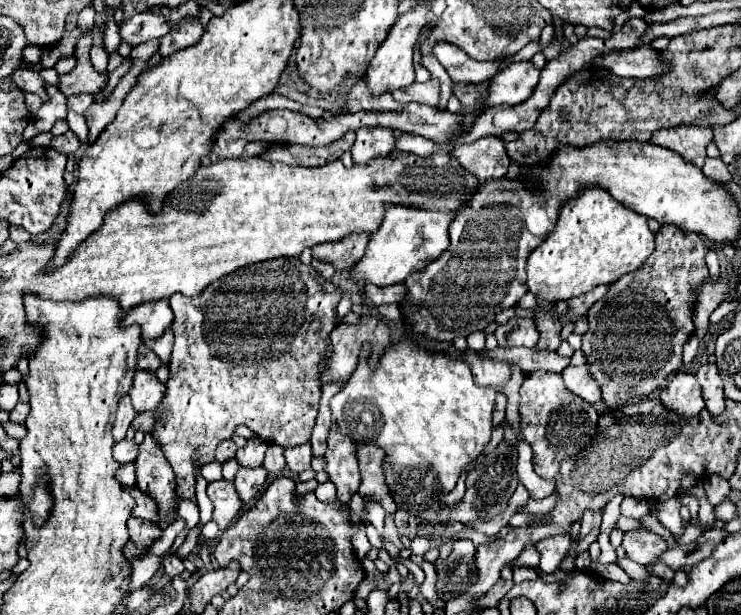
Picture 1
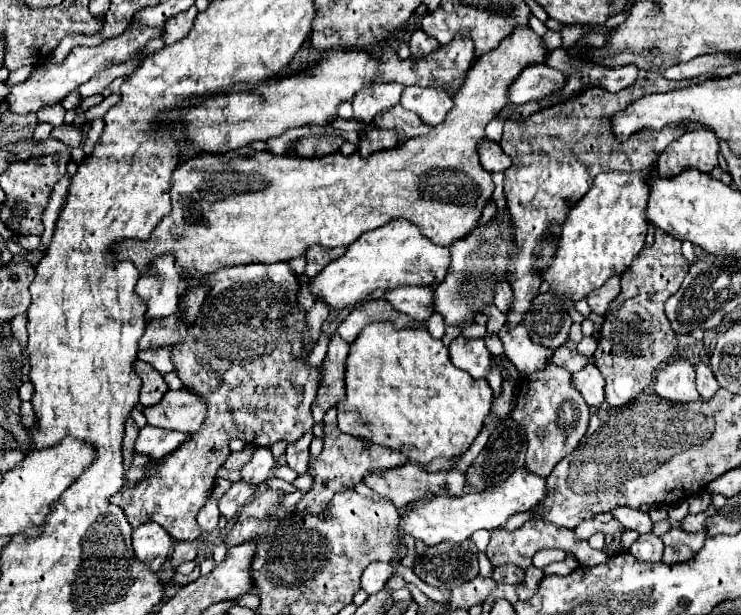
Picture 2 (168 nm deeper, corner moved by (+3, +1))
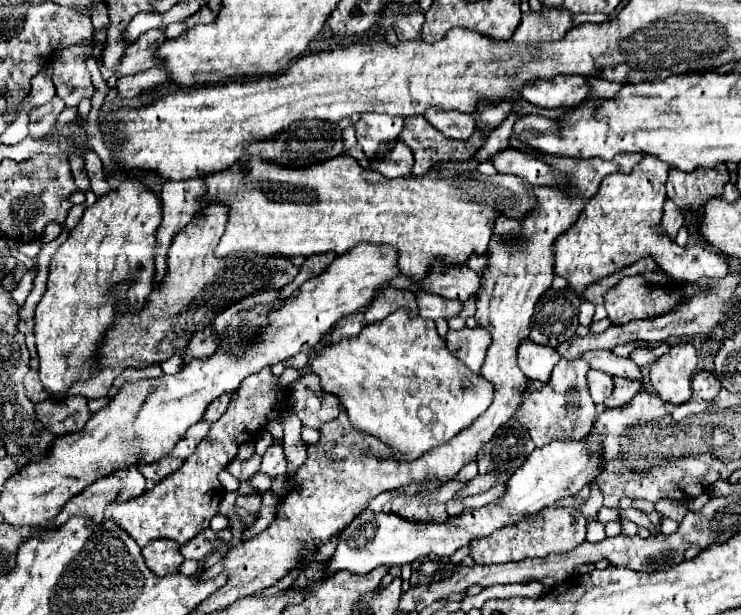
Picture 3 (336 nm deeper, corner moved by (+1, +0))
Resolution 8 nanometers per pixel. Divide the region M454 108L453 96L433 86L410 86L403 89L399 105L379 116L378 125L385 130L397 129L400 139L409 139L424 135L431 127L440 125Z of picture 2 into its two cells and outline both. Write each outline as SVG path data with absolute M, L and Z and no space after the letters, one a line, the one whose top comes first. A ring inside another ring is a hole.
M410 86L403 89L399 105L417 113L425 125L435 127L446 119L454 108L453 96L433 86Z
M396 105L385 112L383 116L379 116L378 125L385 130L397 129L400 139L409 139L424 135L431 126L425 125L417 113L404 109L402 105Z

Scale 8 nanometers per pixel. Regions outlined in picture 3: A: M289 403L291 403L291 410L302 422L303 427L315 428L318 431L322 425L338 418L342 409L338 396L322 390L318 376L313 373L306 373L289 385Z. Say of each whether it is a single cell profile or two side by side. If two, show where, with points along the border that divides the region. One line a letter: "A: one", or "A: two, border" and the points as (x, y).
A: one

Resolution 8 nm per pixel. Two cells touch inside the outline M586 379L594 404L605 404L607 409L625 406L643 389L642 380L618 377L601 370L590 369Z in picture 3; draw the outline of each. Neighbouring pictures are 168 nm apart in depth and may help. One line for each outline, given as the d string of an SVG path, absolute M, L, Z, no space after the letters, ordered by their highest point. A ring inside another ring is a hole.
M590 369L586 379L590 397L595 405L600 406L608 397L611 397L614 389L612 375L601 370Z
M612 375L614 389L611 397L608 397L603 404L607 409L613 409L625 406L627 402L633 400L636 394L643 389L642 380L633 378L618 377Z

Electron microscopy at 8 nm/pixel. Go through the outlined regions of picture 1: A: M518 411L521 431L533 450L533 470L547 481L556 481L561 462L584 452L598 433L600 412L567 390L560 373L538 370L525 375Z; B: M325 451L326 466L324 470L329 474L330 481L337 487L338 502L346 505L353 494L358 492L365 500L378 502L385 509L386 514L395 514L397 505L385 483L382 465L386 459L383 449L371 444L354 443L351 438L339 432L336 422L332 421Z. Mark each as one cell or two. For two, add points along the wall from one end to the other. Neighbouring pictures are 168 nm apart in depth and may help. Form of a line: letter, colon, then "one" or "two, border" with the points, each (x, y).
A: one
B: two, border (356, 443), (355, 456), (360, 473), (358, 491)

